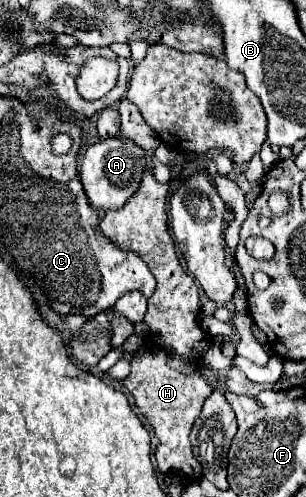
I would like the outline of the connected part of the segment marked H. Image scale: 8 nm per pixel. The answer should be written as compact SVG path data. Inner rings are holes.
M147 165L137 193L133 193L119 211L107 213L101 219L99 229L111 243L121 247L123 251L137 253L149 265L149 271L157 279L157 287L153 291L153 297L149 297L147 301L147 313L143 319L149 327L147 343L131 359L131 373L121 383L133 395L135 405L145 415L155 431L155 437L159 439L155 451L159 471L179 473L185 479L197 481L201 477L201 463L191 453L189 431L193 427L193 421L199 417L205 399L223 385L223 377L203 365L203 355L211 347L211 337L199 323L199 289L193 277L189 277L181 267L173 239L167 231L167 191L169 185L161 185ZM175 355L185 365L193 365L195 371L191 375L185 375L171 369L167 363Z

